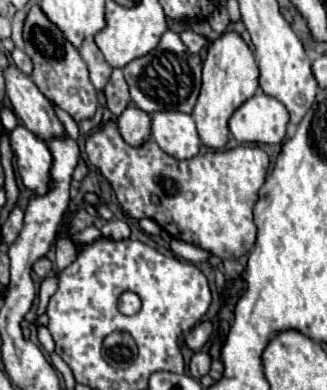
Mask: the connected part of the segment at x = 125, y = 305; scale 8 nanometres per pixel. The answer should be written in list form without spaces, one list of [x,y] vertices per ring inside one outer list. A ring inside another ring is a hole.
[[[127,291],[119,297],[119,311],[123,315],[135,315],[139,309],[141,309],[141,299],[135,293]]]

